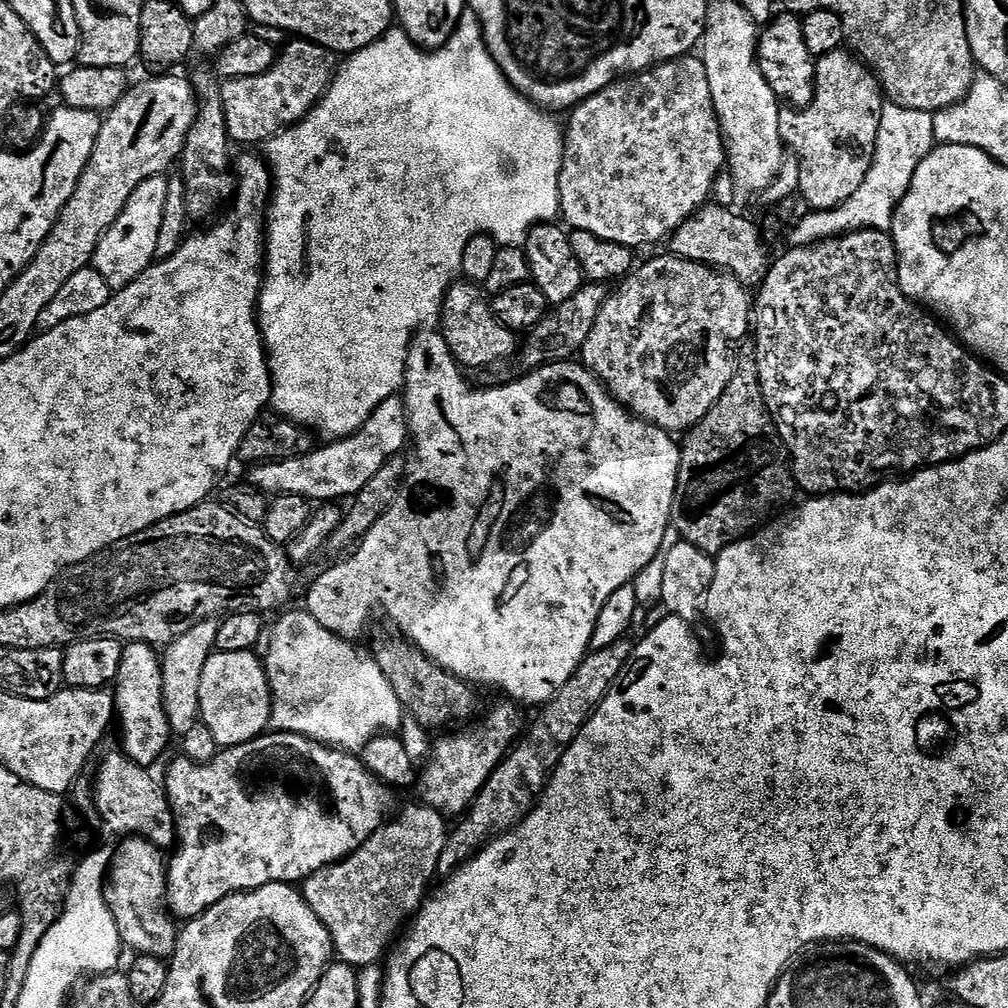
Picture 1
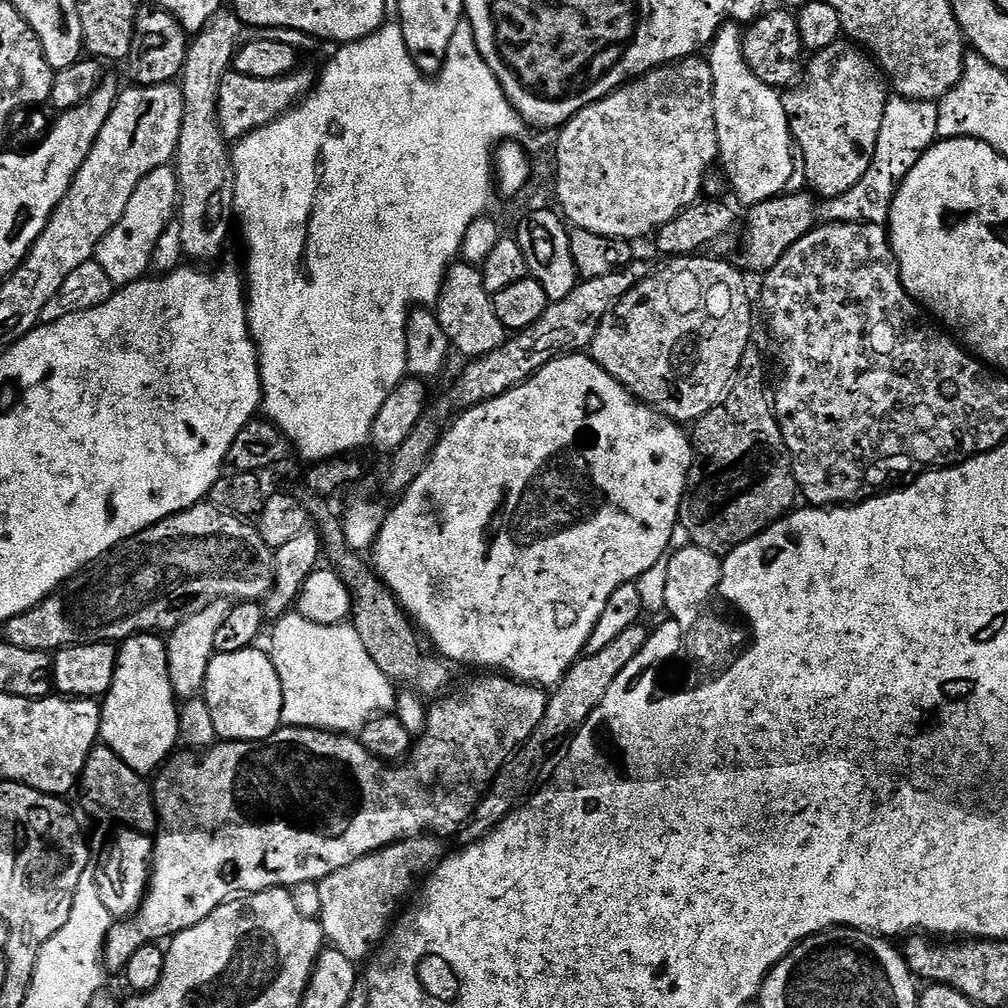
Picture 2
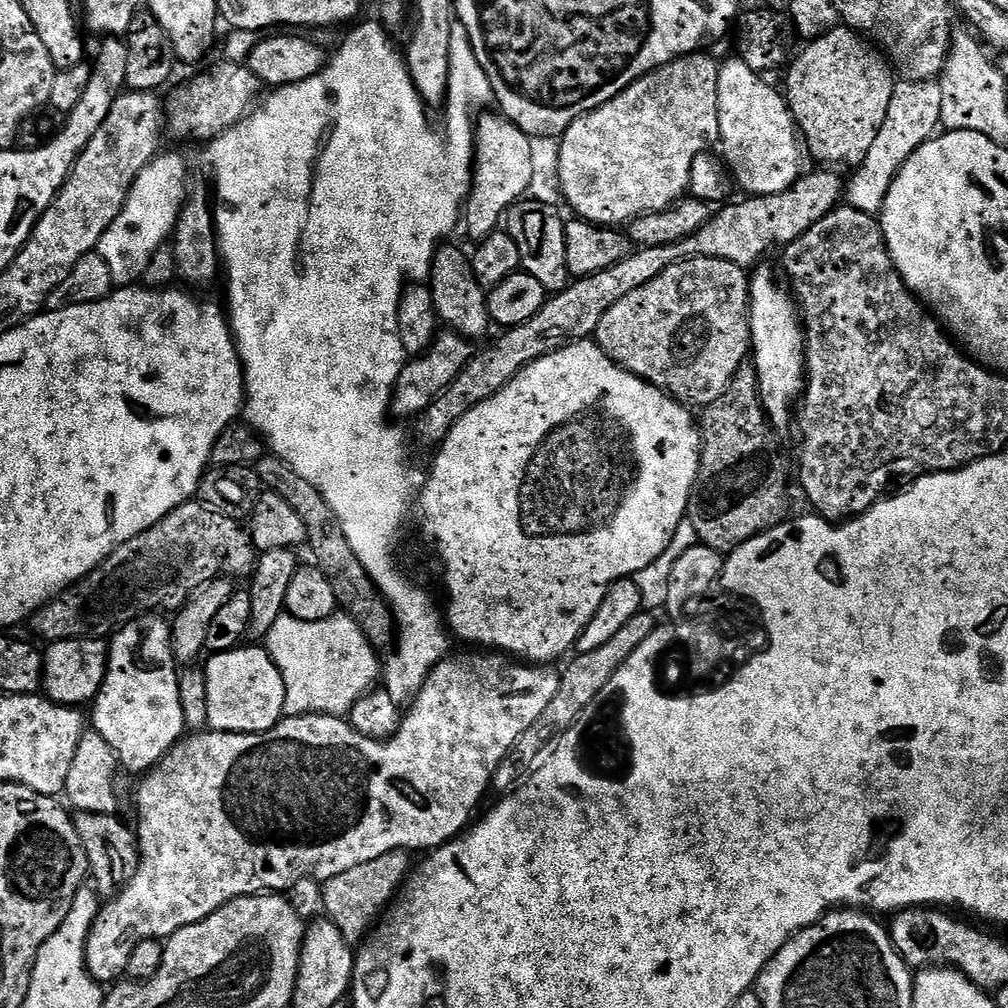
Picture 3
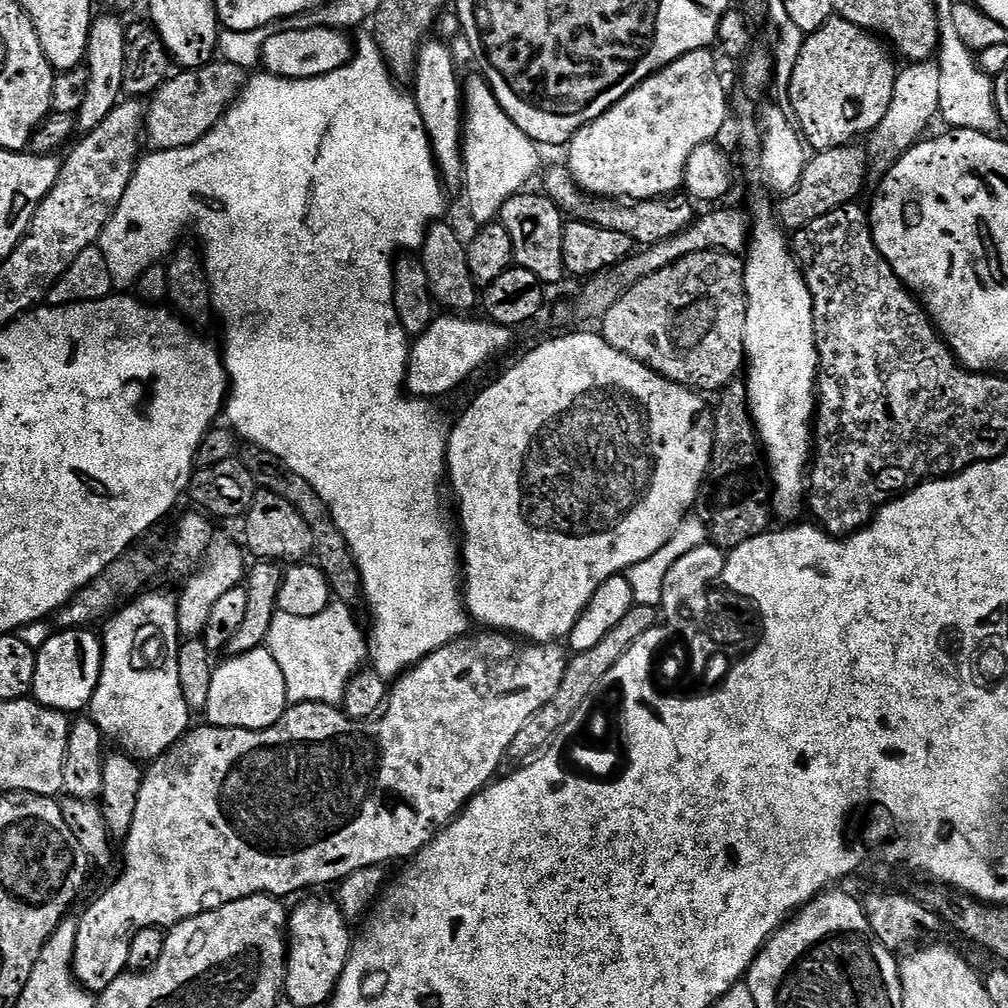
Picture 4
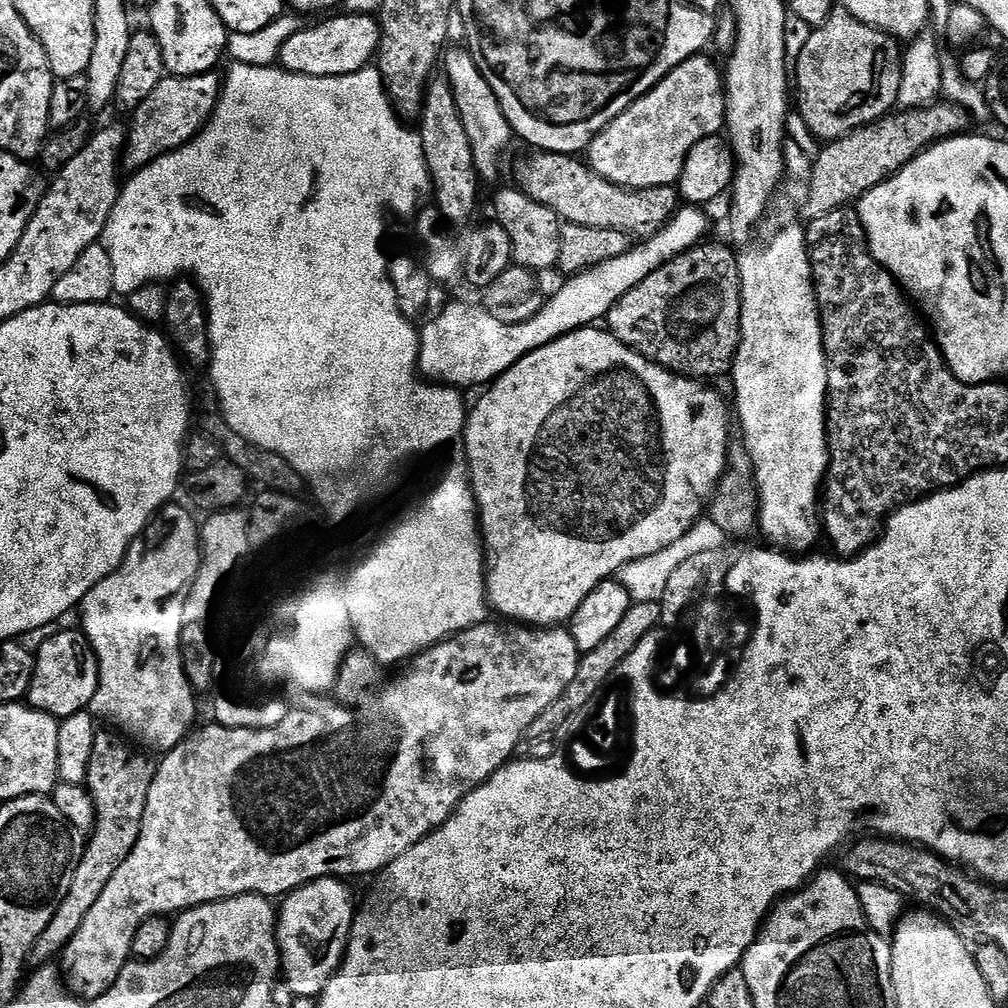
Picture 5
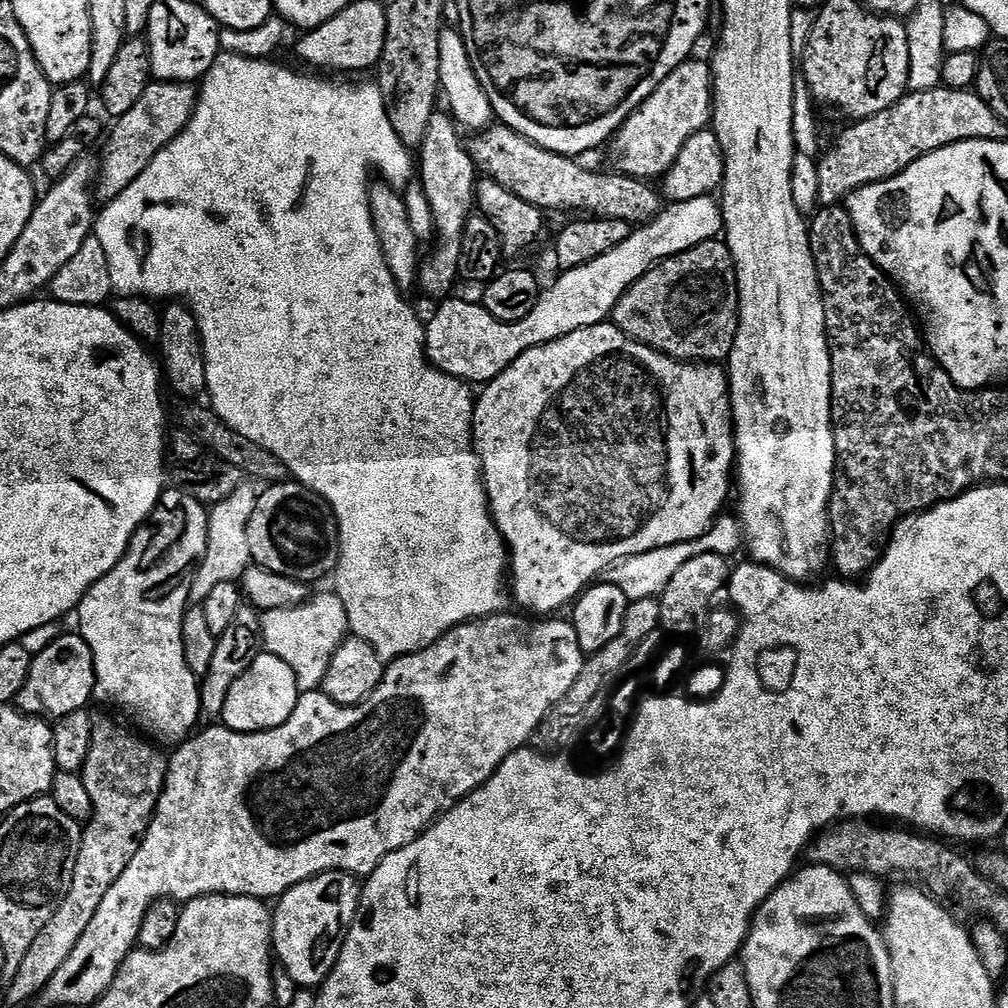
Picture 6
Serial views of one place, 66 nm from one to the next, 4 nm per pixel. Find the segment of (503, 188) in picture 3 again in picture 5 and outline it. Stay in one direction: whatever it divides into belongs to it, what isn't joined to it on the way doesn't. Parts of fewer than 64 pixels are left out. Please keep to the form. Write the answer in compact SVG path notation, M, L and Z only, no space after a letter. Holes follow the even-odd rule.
M449 47L442 58L442 68L445 68L445 79L454 90L455 102L458 106L462 126L465 127L466 136L470 140L471 150L474 154L477 175L484 181L494 180L500 172L500 155L508 148L508 143L514 140L512 127L504 117L502 106L490 90L490 86L481 76L472 53L466 48Z

